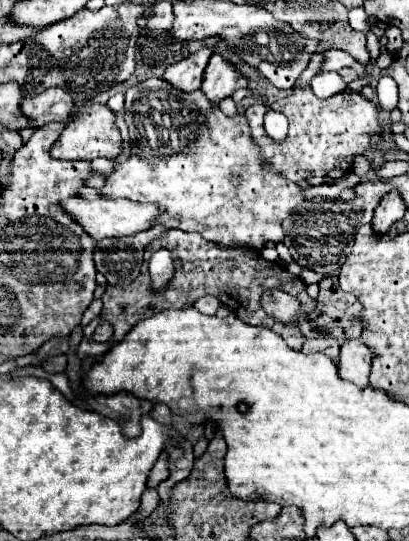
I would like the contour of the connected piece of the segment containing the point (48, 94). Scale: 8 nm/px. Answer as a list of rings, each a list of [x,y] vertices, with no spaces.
[[[49,87],[31,99],[21,101],[21,111],[33,121],[33,127],[43,127],[49,121],[71,121],[73,99],[61,87]]]

